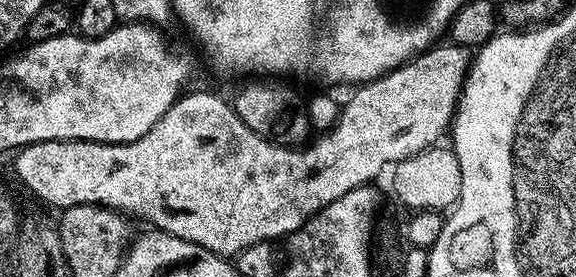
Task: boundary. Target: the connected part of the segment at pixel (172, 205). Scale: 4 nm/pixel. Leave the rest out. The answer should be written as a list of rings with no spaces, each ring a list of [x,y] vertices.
[[[452,44],[434,45],[425,51],[424,54],[417,55],[416,58],[409,59],[403,66],[396,70],[390,70],[381,78],[374,78],[371,82],[358,85],[357,90],[349,98],[349,103],[340,107],[340,118],[334,128],[320,135],[318,142],[310,141],[304,148],[296,146],[276,146],[274,142],[268,142],[259,132],[251,132],[243,120],[233,111],[232,105],[225,102],[217,94],[208,94],[205,90],[197,90],[194,94],[185,92],[178,97],[173,106],[167,113],[151,127],[139,140],[134,142],[82,142],[80,140],[54,140],[51,142],[33,142],[30,146],[20,147],[16,151],[17,157],[17,178],[34,194],[37,198],[42,198],[45,202],[50,202],[56,208],[66,208],[75,205],[85,205],[86,203],[97,203],[100,206],[109,207],[126,215],[138,214],[141,218],[146,218],[149,222],[154,222],[156,229],[162,234],[170,234],[184,242],[199,244],[207,248],[212,254],[222,256],[237,256],[248,246],[255,245],[257,242],[266,240],[276,240],[280,234],[284,236],[292,235],[293,231],[298,230],[303,223],[318,214],[327,204],[339,200],[347,192],[355,188],[372,183],[376,174],[388,171],[397,163],[415,156],[419,152],[428,150],[431,146],[436,146],[442,141],[441,137],[446,137],[447,131],[452,127],[453,120],[457,112],[457,103],[461,101],[461,91],[465,89],[465,80],[469,77],[471,65],[471,54],[464,46]]]

